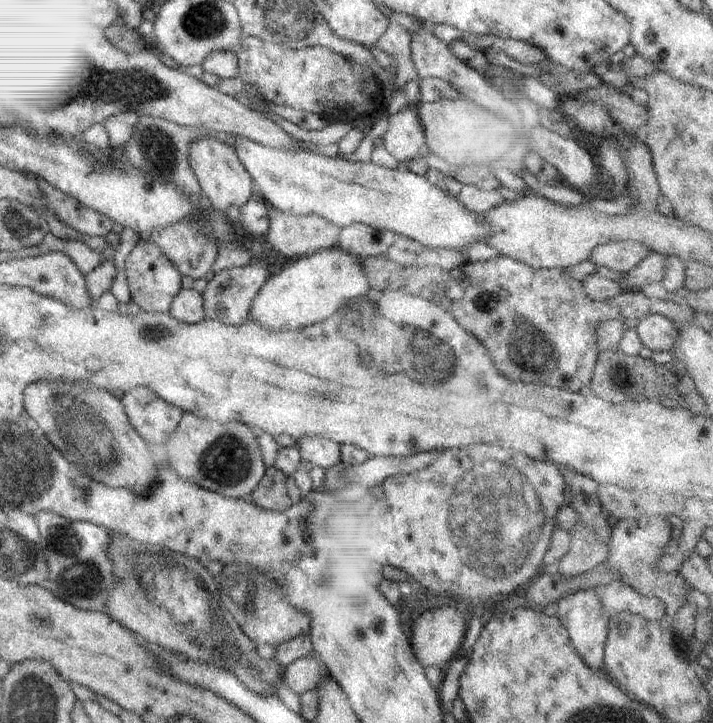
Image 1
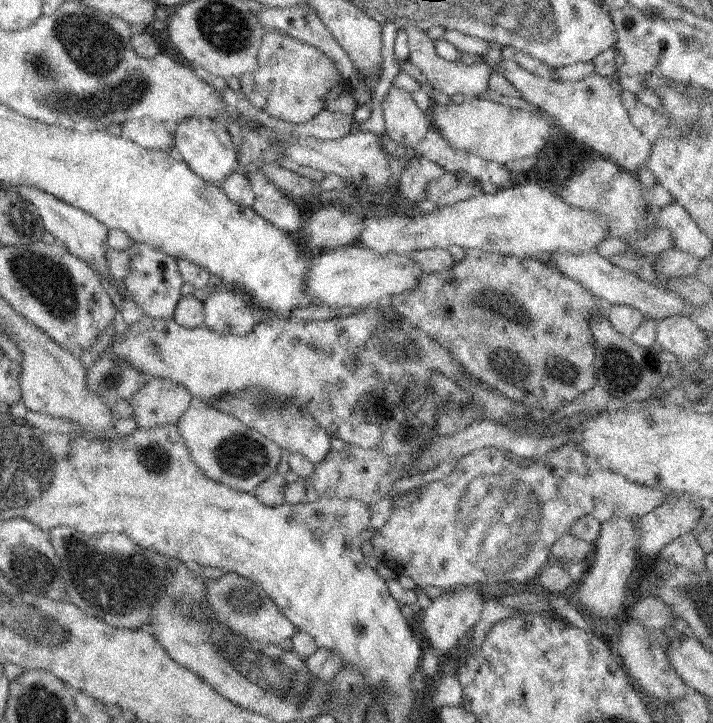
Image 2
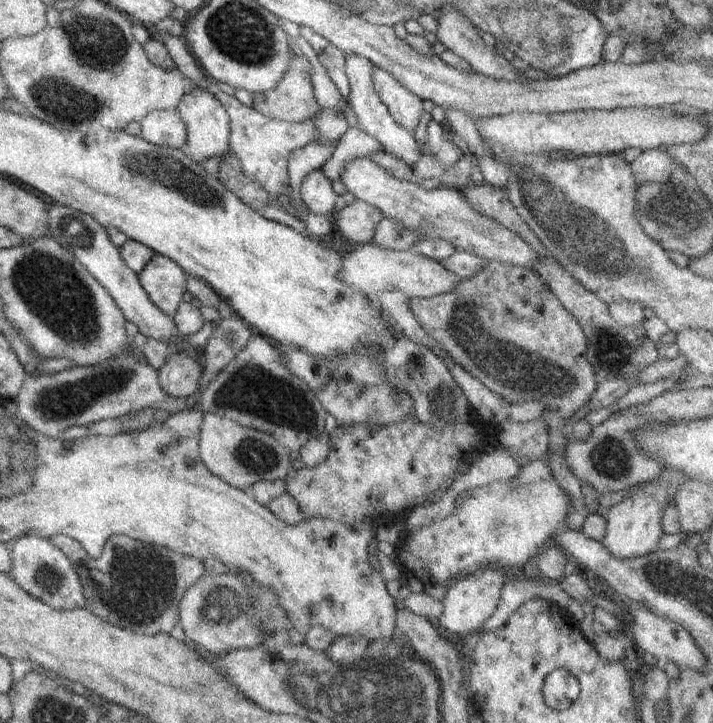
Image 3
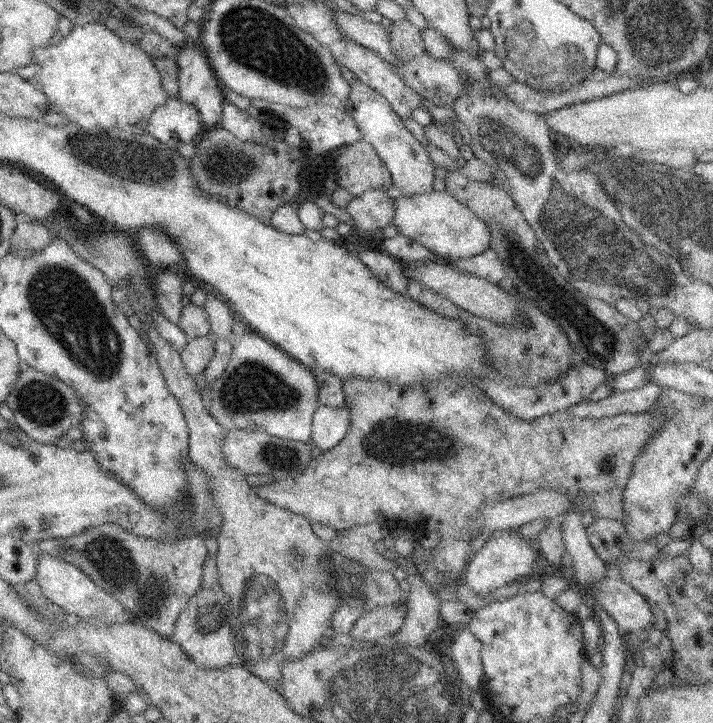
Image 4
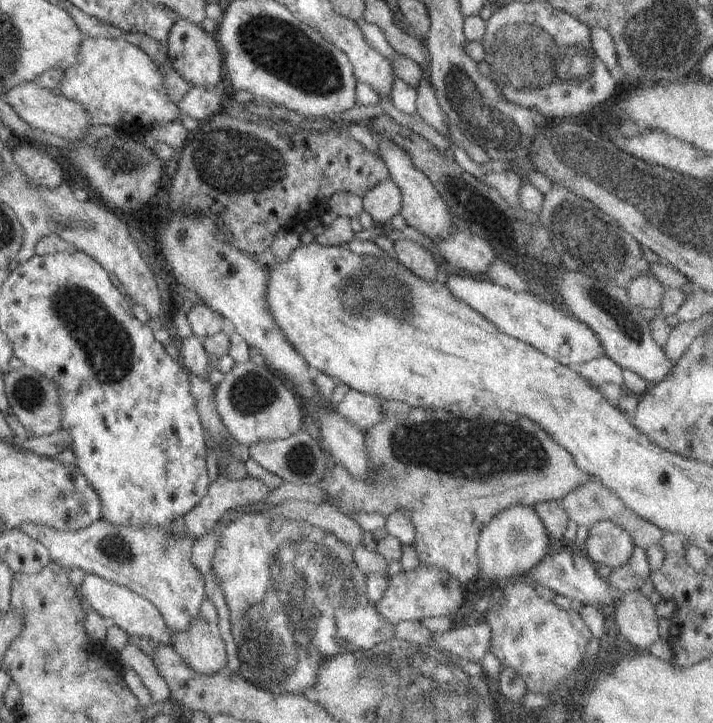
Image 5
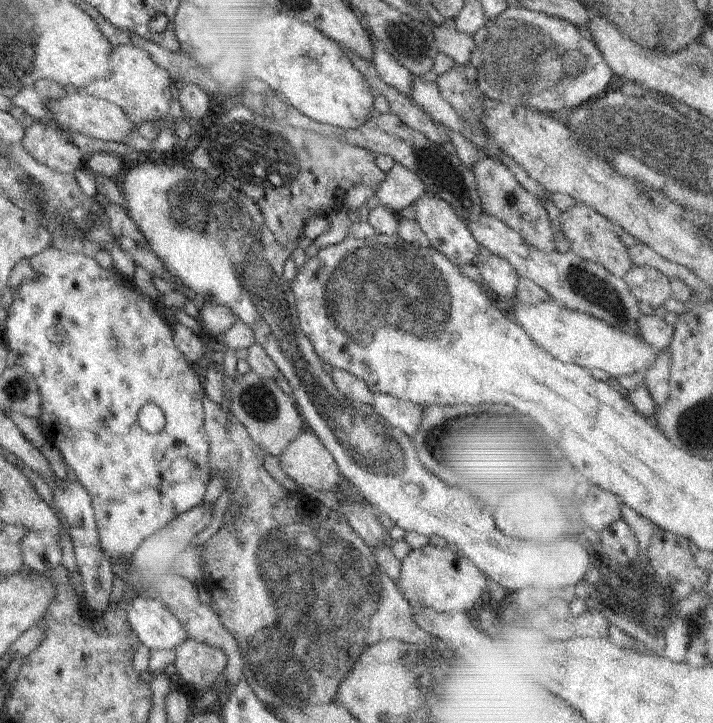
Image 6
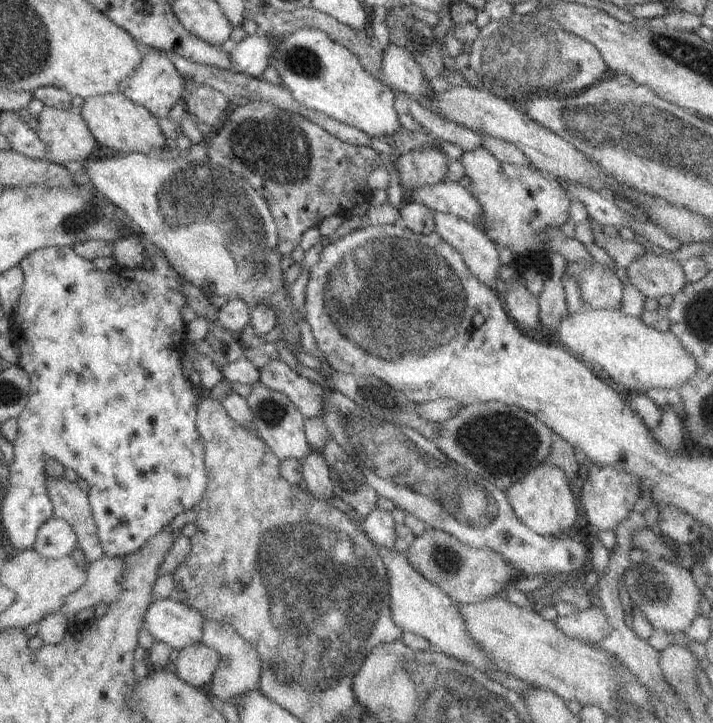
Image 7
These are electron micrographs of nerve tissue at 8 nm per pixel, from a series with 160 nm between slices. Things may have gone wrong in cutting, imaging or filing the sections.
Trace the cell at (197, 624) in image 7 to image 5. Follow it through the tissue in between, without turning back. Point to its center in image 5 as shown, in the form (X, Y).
(137, 616)

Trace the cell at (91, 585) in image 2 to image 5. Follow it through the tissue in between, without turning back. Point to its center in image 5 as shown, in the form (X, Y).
(151, 562)

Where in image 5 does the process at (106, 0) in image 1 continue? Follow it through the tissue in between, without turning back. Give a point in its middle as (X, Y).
(186, 0)

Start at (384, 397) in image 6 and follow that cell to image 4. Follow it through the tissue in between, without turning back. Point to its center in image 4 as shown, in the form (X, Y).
(330, 425)

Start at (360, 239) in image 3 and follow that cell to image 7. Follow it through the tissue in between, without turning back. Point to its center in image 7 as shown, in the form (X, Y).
(427, 167)

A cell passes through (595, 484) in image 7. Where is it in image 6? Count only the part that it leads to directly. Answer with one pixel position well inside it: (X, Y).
(601, 508)

